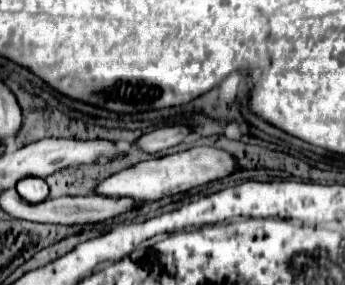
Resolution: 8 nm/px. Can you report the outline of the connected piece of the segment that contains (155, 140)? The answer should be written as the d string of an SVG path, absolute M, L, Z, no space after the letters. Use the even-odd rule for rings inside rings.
M166 126L166 128L158 128L150 134L140 136L134 146L146 154L156 154L160 150L166 150L170 146L176 146L178 142L182 142L186 136L190 134L190 130L186 126Z

